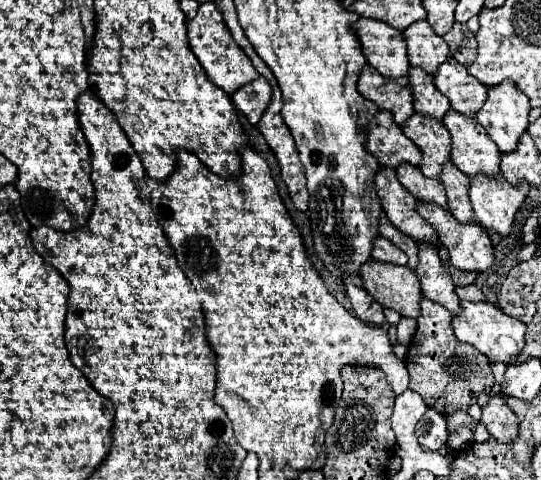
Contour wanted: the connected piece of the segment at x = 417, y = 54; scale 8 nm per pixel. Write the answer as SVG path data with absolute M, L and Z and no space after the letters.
M428 20L414 22L404 30L404 38L408 44L408 60L412 66L422 68L428 74L434 74L442 62L450 58L450 48L438 36Z

